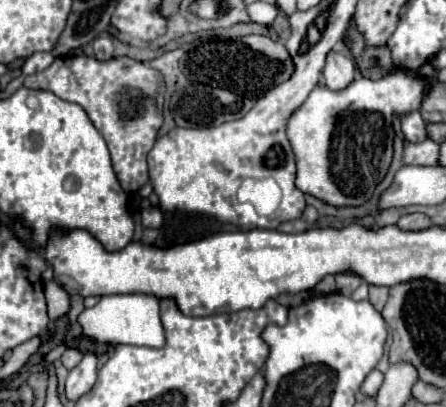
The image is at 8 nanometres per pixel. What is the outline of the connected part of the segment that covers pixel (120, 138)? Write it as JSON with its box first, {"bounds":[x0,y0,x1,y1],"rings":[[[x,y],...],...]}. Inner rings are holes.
{"bounds":[23,55,165,193],"rings":[[[87,55],[57,57],[47,69],[29,75],[23,87],[51,91],[57,97],[73,101],[85,109],[111,151],[113,171],[125,193],[139,191],[139,165],[141,187],[149,181],[147,153],[153,149],[157,133],[163,125],[165,81],[161,71],[129,57],[115,57],[111,61],[97,61]]]}

